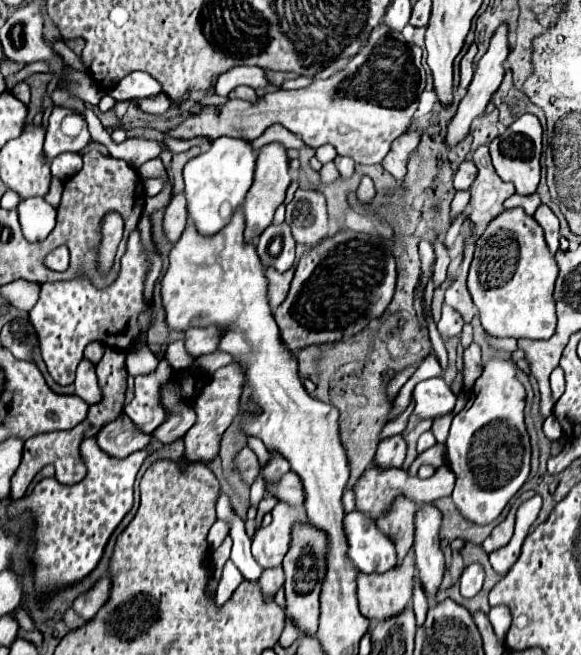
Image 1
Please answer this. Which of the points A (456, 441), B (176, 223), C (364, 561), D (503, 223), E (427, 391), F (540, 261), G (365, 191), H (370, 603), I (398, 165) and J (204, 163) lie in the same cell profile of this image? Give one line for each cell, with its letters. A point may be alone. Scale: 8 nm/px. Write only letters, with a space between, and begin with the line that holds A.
A
B
C
D F
E
G
H
I
J

